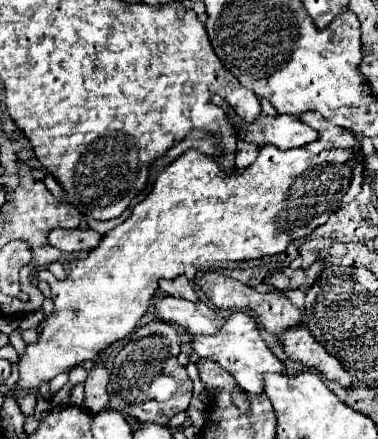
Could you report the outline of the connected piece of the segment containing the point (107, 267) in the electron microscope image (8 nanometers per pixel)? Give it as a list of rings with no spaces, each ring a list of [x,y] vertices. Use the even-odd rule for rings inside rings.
[[[266,144],[258,148],[256,162],[236,174],[226,174],[220,170],[216,158],[196,150],[178,156],[158,174],[150,194],[132,208],[130,216],[106,232],[100,246],[94,248],[88,258],[70,264],[70,274],[64,280],[56,280],[48,270],[38,272],[38,278],[46,280],[52,288],[54,316],[42,320],[38,342],[28,344],[26,352],[20,354],[18,388],[38,388],[40,382],[48,382],[60,372],[74,368],[76,362],[94,360],[106,346],[126,338],[150,308],[160,278],[172,280],[184,274],[188,266],[198,268],[218,260],[252,260],[280,254],[290,240],[308,236],[318,226],[326,224],[348,192],[352,170],[348,170],[346,162],[352,156],[352,150],[328,150],[314,156],[304,148],[280,150]]]

